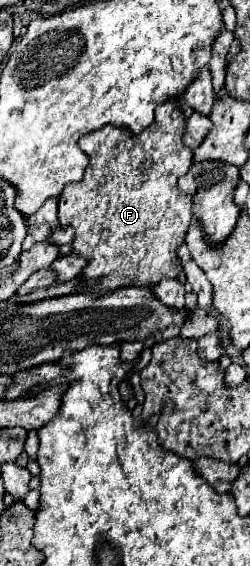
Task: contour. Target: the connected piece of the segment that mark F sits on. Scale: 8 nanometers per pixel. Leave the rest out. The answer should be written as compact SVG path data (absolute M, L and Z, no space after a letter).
M173 98L155 110L155 122L141 134L131 134L121 126L103 126L79 140L79 148L89 156L89 166L85 168L81 182L73 182L63 188L59 196L59 222L75 228L75 240L71 246L75 254L83 254L87 258L87 266L81 276L91 278L87 290L91 288L93 294L121 286L149 286L157 284L161 278L179 274L181 262L177 248L183 244L191 224L191 196L179 194L177 180L187 174L193 164L193 152L183 144L183 132L185 116L177 98Z

